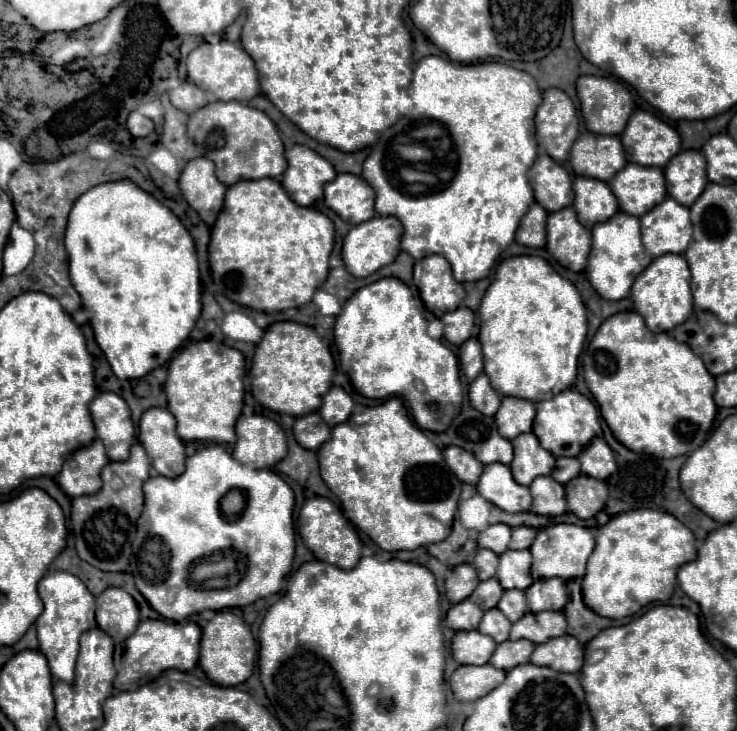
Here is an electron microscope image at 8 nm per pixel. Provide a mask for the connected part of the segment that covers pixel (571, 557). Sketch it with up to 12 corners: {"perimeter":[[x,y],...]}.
{"perimeter":[[544,527],[530,547],[538,579],[584,577],[594,535]]}

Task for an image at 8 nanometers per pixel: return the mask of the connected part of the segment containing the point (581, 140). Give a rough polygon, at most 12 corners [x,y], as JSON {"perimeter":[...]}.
{"perimeter":[[582,133],[576,175],[610,181],[626,165],[620,137]]}

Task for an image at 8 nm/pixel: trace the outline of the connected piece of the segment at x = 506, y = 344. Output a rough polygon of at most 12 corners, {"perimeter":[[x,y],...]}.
{"perimeter":[[546,259],[496,267],[477,314],[496,393],[574,385],[588,331]]}

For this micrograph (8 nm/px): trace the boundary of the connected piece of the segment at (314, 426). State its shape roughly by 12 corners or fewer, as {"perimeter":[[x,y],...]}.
{"perimeter":[[318,413],[296,417],[294,437],[316,451],[328,441],[330,427]]}

